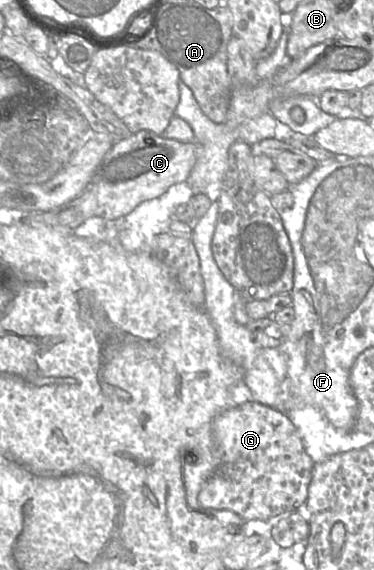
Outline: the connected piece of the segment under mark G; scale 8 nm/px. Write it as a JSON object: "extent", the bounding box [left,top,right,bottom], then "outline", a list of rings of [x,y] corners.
{"extent":[198,402,315,521],"outline":[[[246,402],[217,415],[213,420],[212,435],[219,450],[220,465],[198,494],[201,507],[228,509],[249,521],[283,517],[306,502],[315,464],[306,453],[296,428],[284,413],[258,402]]]}

